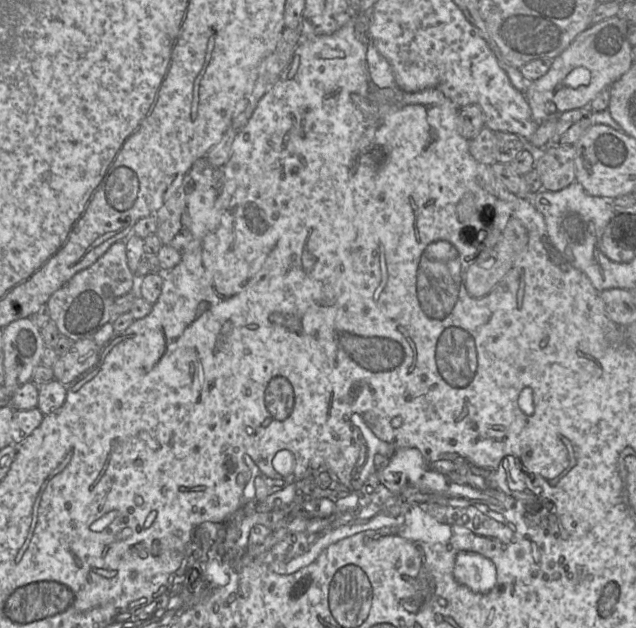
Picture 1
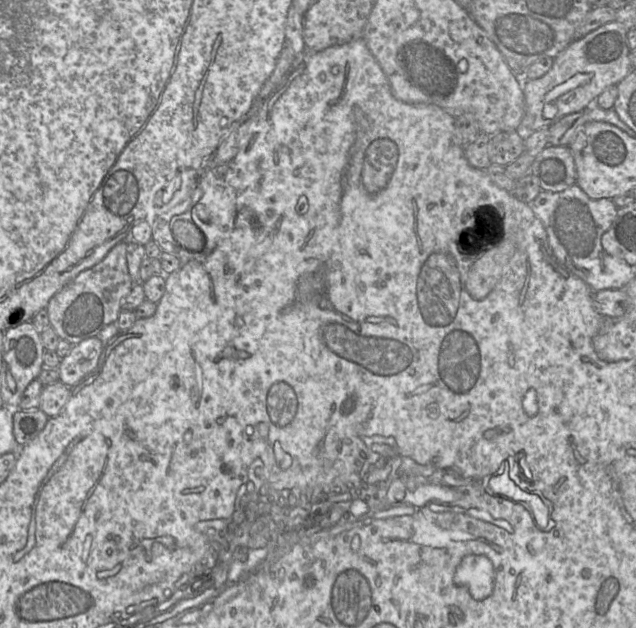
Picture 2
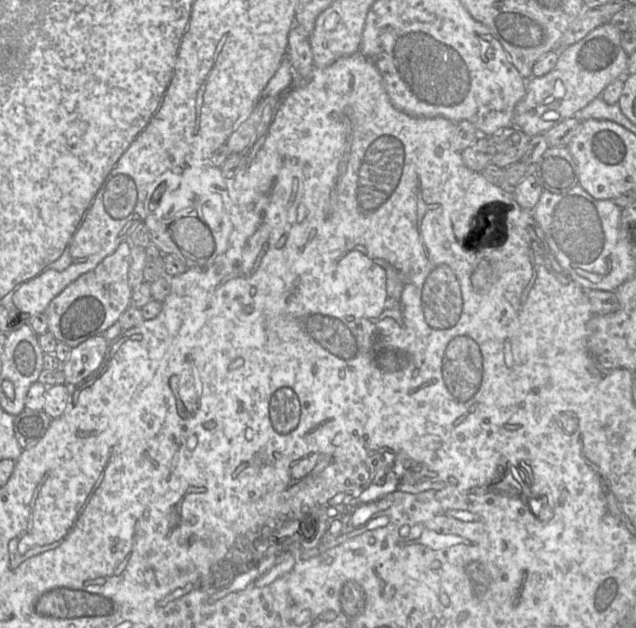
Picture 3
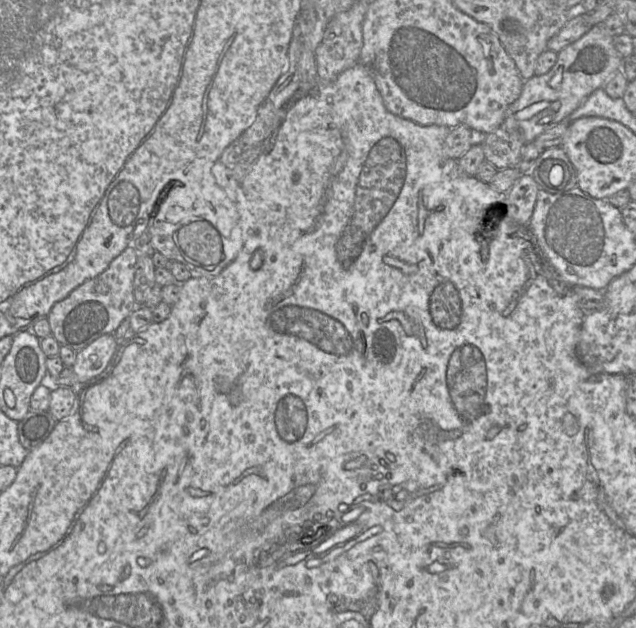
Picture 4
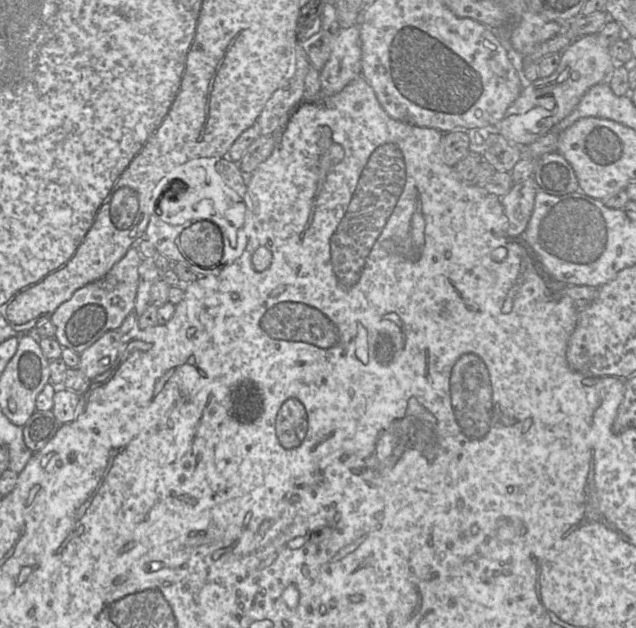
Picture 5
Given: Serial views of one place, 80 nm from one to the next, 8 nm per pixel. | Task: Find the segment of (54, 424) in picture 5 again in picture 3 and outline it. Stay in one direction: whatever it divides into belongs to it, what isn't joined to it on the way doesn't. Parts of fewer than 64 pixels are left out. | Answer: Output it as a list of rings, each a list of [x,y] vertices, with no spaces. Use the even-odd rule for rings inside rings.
[[[25,409],[14,416],[14,433],[21,448],[35,445],[46,433],[52,419],[44,410]]]

